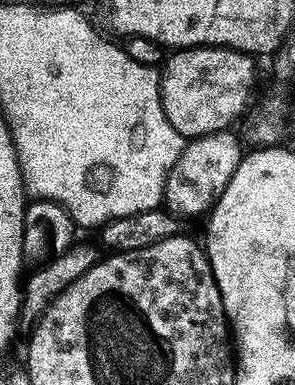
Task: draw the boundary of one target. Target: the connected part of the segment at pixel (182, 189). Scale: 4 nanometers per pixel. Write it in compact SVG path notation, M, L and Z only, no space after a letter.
M235 131L211 132L205 136L189 139L184 145L178 162L170 170L164 187L163 207L177 218L184 216L200 216L211 212L212 205L222 194L222 190L234 178L234 170L238 170L242 149Z

